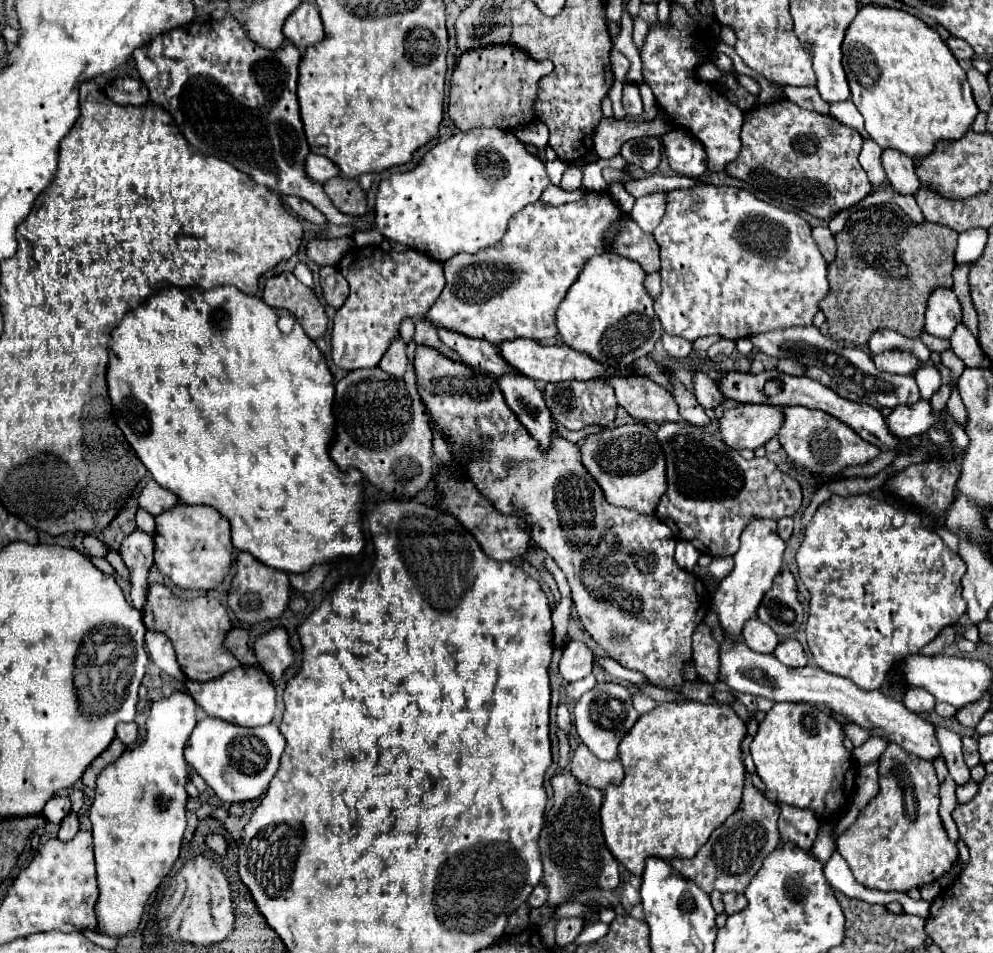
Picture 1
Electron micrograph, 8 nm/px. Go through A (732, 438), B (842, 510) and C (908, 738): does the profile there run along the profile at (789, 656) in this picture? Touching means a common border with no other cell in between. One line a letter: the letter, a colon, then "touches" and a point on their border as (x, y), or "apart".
A: apart
B: touches (807, 652)
C: touches (788, 665)

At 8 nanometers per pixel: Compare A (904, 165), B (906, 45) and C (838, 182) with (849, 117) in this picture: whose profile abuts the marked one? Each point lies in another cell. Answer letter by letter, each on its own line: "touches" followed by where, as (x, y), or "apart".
A: apart
B: touches (862, 116)
C: touches (847, 125)

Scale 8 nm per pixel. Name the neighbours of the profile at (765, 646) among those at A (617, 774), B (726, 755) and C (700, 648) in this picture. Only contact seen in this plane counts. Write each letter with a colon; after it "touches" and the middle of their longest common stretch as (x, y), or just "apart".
A: apart
B: apart
C: apart

